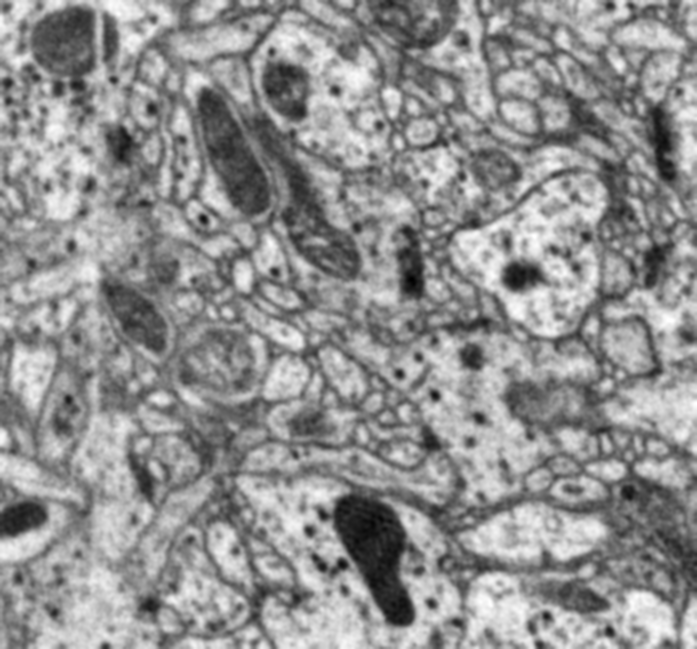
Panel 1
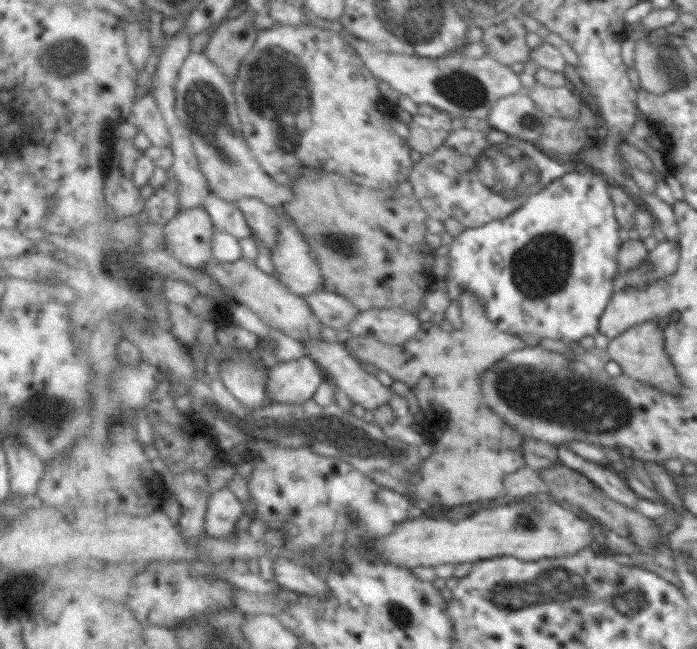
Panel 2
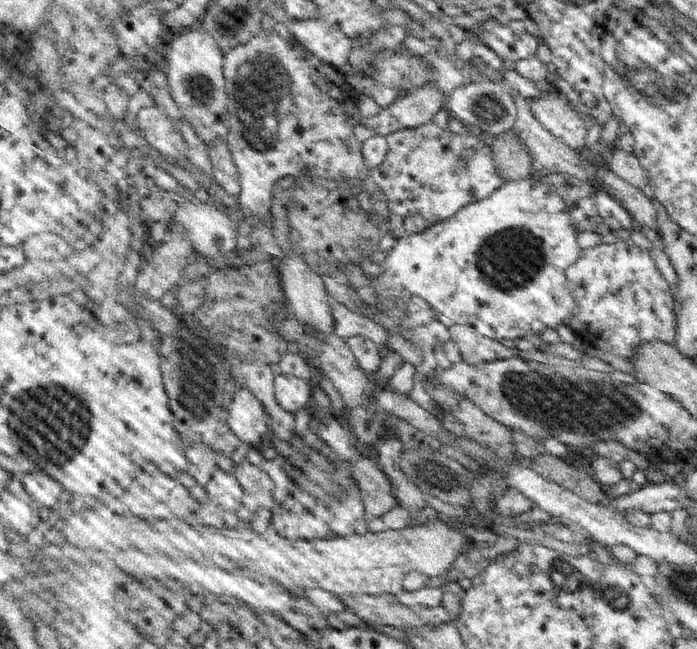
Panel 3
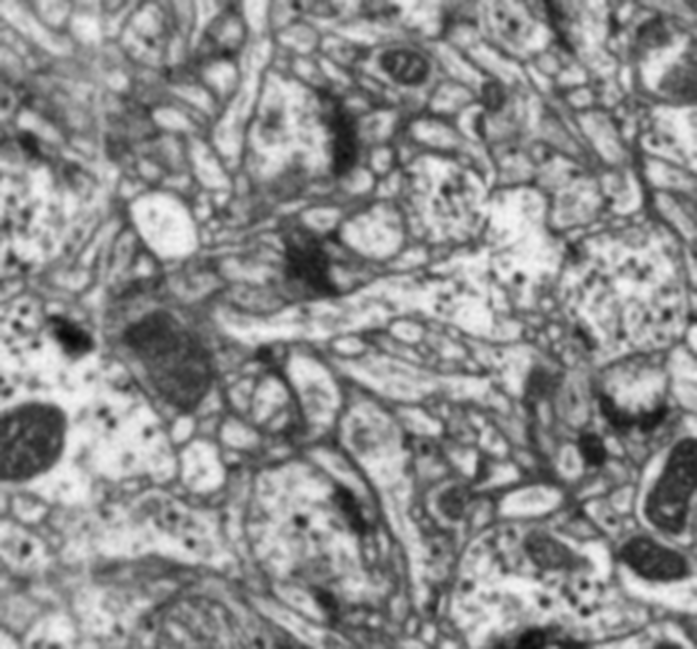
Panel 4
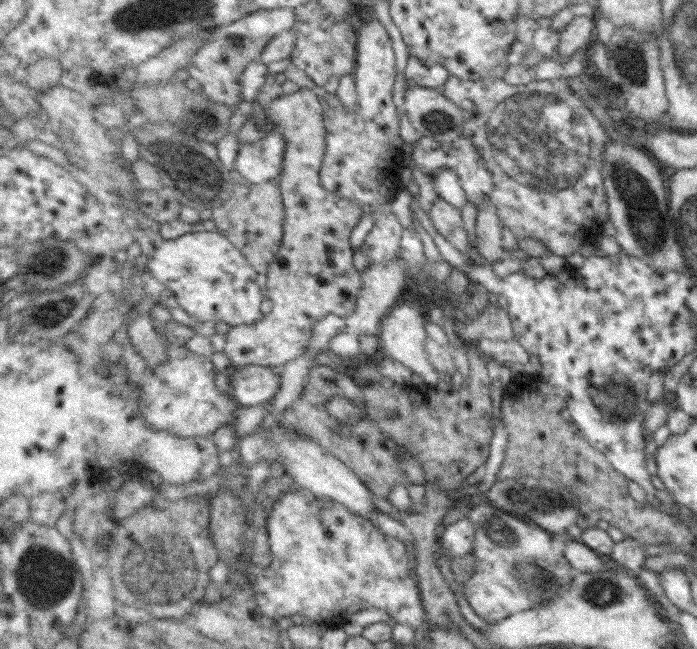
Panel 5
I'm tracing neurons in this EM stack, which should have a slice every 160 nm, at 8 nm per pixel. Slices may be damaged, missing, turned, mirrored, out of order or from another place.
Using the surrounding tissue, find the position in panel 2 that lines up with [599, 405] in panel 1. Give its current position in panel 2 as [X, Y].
[596, 406]

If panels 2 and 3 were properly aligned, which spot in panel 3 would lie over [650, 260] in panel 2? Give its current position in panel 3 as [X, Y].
[623, 261]

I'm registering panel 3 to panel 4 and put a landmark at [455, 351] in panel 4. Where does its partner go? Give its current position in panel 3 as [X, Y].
[455, 342]

